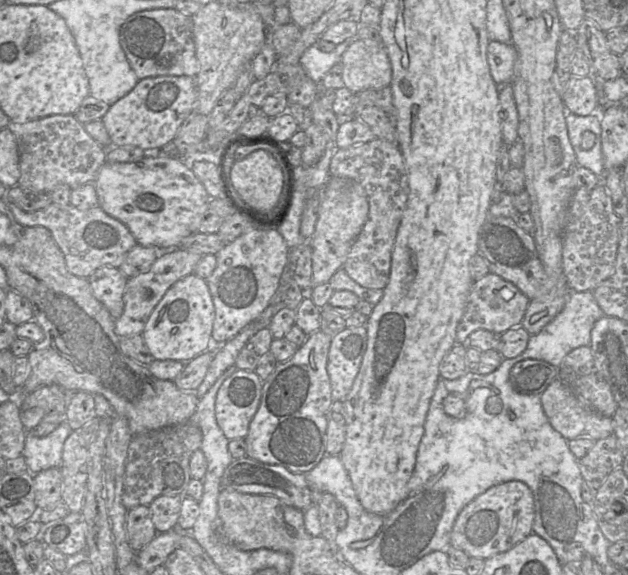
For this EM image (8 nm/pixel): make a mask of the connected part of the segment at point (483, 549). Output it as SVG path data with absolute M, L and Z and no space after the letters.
M518 480L507 481L490 487L468 503L458 514L452 528L450 544L463 550L469 557L487 559L510 550L533 532L535 518L534 497L529 486Z

